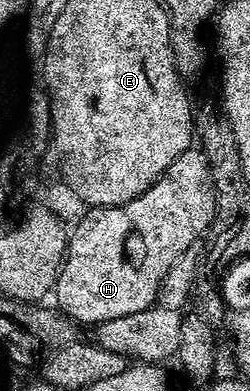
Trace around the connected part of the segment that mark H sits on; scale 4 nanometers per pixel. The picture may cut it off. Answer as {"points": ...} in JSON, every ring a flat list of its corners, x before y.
{"points":[[162,184,162,188,154,189,154,198,160,198,158,202,150,204,150,191,145,190,142,193,142,200,131,198,130,201,124,202,121,206,102,206,93,209,93,216,88,218,83,224,72,226,70,230,70,237,68,239,67,247,64,251,64,260,60,263,60,274,56,278,56,290,54,299,55,305,59,307,65,315,71,319,87,318,87,319,101,319,107,318,108,321,114,320,116,317,126,317,131,313,142,312,144,309,151,307,157,301,160,288,164,284,164,277,168,269,172,267,176,258,188,253,188,246,196,239,197,235,197,219,194,217,194,211,188,207,189,201,186,198,172,198,172,186]]}

